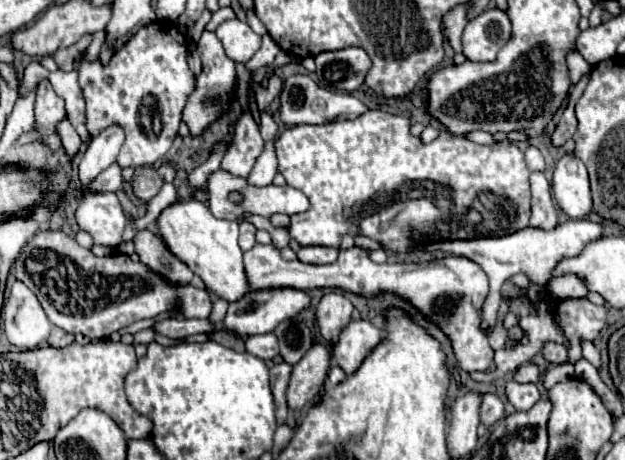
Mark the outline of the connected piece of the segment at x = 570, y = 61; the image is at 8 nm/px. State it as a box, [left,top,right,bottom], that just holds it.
[566,49,592,83]

